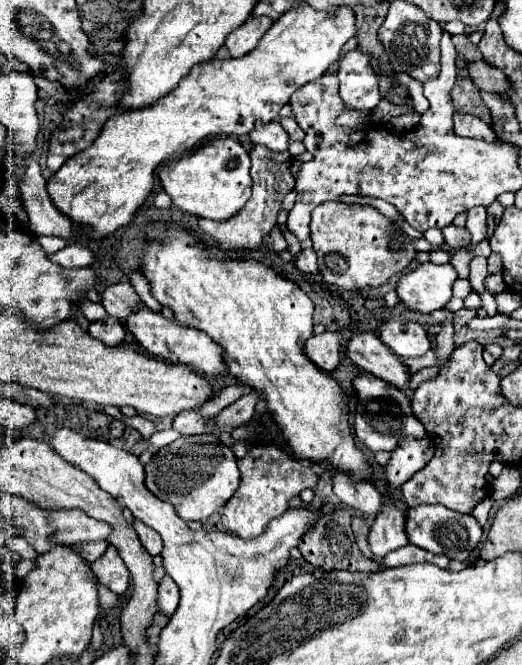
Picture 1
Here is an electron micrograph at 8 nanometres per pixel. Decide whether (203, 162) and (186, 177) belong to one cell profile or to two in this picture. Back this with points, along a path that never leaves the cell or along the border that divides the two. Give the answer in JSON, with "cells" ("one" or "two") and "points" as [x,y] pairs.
{"cells":"one","points":[[194,172]]}

